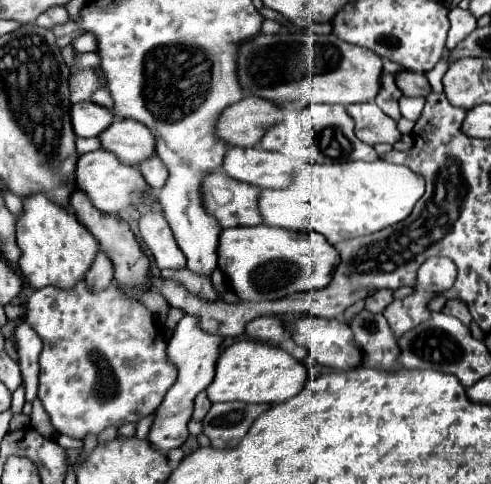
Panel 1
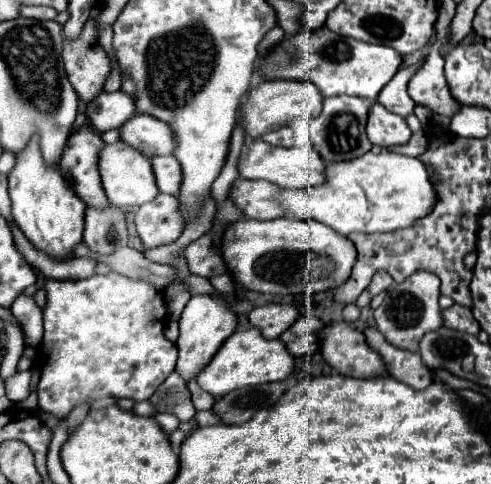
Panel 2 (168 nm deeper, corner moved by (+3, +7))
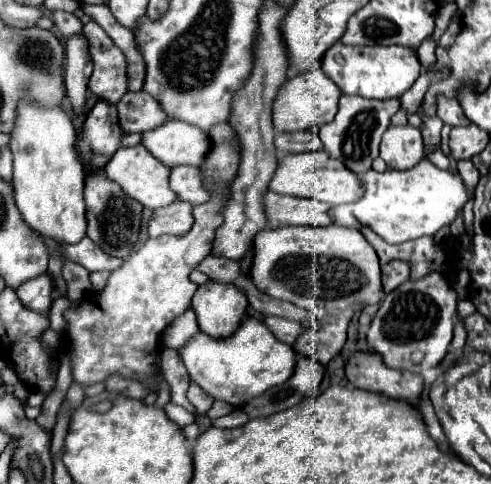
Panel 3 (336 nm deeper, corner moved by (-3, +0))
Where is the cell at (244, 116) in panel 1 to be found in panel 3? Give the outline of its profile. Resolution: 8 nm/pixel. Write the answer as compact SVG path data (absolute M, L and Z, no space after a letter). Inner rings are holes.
M320 69L304 71L296 77L290 77L284 85L280 85L274 103L272 103L272 123L276 131L306 131L318 129L324 123L330 123L336 115L336 99L340 97L340 89L336 83L324 77Z

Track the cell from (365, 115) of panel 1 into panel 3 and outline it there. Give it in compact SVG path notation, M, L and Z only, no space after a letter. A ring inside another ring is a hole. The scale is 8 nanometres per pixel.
M390 125L380 143L380 157L392 169L410 169L424 159L422 135L416 127L394 127Z

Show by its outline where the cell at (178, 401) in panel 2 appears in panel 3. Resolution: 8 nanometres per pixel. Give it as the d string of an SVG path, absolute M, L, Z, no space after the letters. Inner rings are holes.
M162 347L162 373L164 373L166 383L170 387L170 403L180 405L180 407L184 407L186 411L190 411L194 415L196 409L192 407L192 403L186 397L190 377L188 377L188 371L186 371L178 351Z

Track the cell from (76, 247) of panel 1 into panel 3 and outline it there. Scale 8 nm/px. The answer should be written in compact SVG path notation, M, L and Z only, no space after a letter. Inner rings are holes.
M32 101L18 105L18 121L10 133L14 155L14 199L24 221L58 243L78 243L86 235L84 167L74 149L76 129L62 107L44 109Z

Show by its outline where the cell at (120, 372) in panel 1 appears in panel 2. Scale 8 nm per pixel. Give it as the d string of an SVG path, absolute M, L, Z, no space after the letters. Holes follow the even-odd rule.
M116 272L92 276L86 280L48 280L48 304L44 308L42 338L42 376L38 382L38 406L56 418L64 418L70 410L86 400L94 402L102 396L148 400L156 388L176 366L176 346L164 338L166 304L164 290L142 278L126 278Z

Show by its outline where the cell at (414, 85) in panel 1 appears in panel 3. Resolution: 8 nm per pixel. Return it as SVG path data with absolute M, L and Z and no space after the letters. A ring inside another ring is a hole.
M440 95L438 103L436 103L436 115L450 127L460 127L460 125L468 125L470 121L466 119L462 107L458 105L456 99L450 99L450 97L444 97Z

